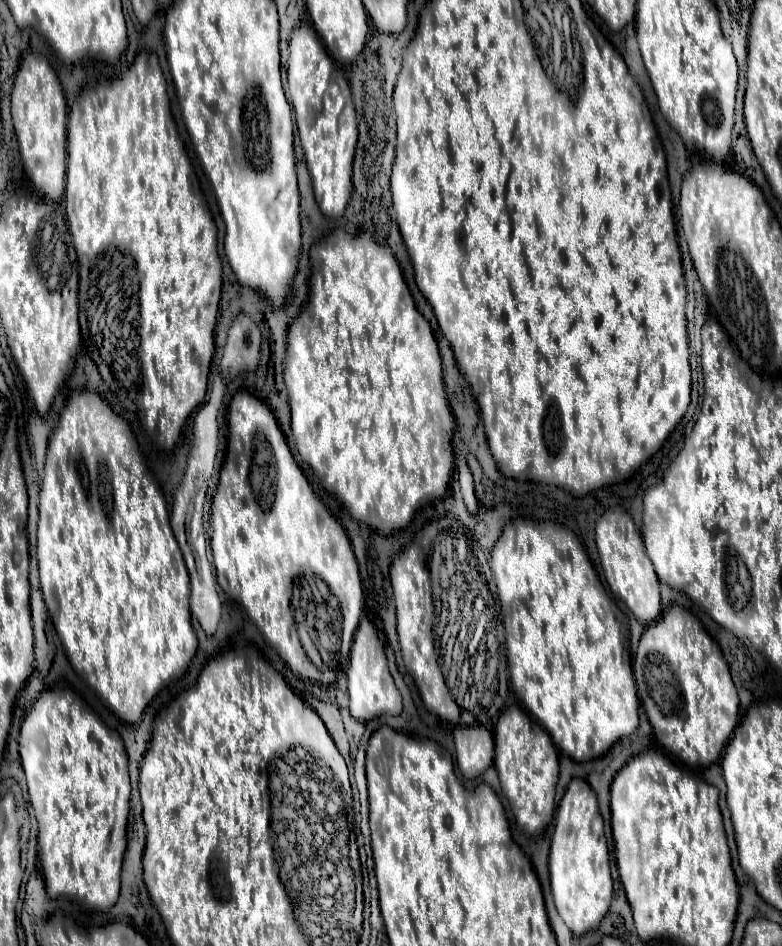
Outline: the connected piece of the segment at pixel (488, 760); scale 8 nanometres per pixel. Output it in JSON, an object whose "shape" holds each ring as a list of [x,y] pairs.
{"shape":[[[454,728],[456,762],[464,778],[472,780],[480,776],[494,760],[494,738],[482,728]]]}

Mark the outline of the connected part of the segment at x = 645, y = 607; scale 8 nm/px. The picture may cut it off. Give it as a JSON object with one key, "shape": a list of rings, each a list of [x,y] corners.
{"shape":[[[624,508],[606,510],[602,518],[596,522],[594,534],[596,534],[598,554],[600,554],[600,564],[612,594],[630,608],[630,612],[638,618],[638,622],[648,626],[648,622],[654,622],[662,614],[660,582],[656,578],[650,558],[646,556],[642,536],[636,530],[630,514]]]}

